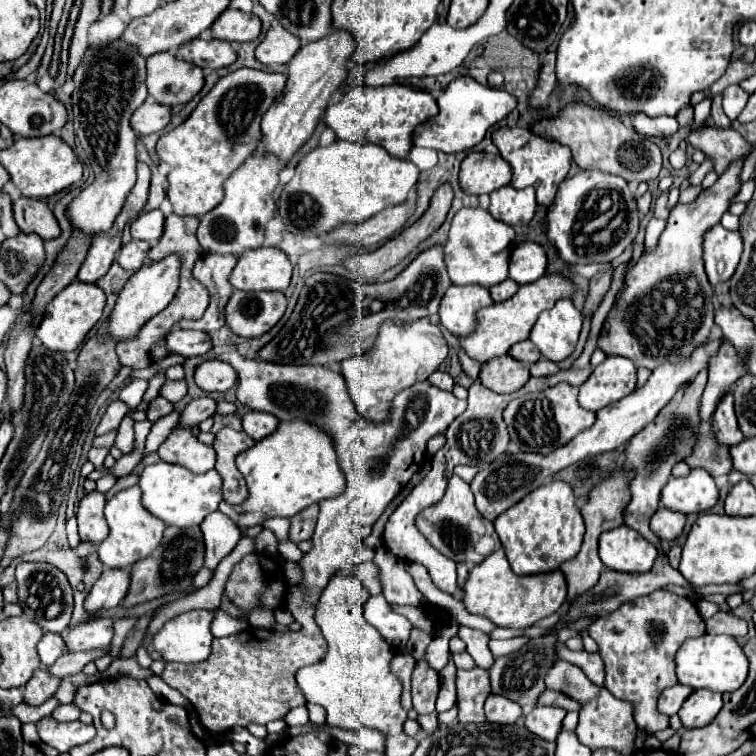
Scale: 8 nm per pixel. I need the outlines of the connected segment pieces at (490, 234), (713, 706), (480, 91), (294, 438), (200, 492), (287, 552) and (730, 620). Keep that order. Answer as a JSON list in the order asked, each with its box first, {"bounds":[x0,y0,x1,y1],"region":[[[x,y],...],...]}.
[{"bounds":[444,207,514,289],"region":[[[472,207],[460,209],[452,219],[450,233],[444,243],[444,263],[450,281],[454,285],[476,283],[486,289],[494,283],[502,283],[508,277],[508,257],[514,237],[514,229],[496,221],[488,211]]]},{"bounds":[678,689,722,729],"region":[[[696,689],[680,707],[678,715],[684,725],[684,729],[704,727],[708,725],[722,709],[722,695],[708,691],[708,689]]]},{"bounds":[414,75,516,153],"region":[[[462,75],[462,77],[456,77],[454,81],[450,81],[448,87],[442,91],[442,95],[436,101],[438,101],[440,113],[416,127],[414,145],[432,147],[442,153],[460,153],[460,151],[472,149],[474,145],[478,145],[484,139],[486,131],[492,125],[502,121],[516,107],[516,99],[510,93],[492,89],[492,87],[484,87],[468,75]]]},{"bounds":[220,419,346,529],"region":[[[300,419],[280,421],[270,437],[264,437],[236,457],[236,467],[246,479],[248,499],[240,505],[220,505],[220,511],[240,529],[262,525],[270,517],[290,519],[312,503],[340,495],[346,487],[332,437]]]},{"bounds":[140,461,222,527],"region":[[[158,461],[154,465],[144,467],[140,481],[142,503],[144,507],[162,519],[166,525],[176,527],[194,527],[204,521],[204,517],[218,509],[222,501],[222,479],[216,469],[206,473],[192,473],[182,465],[170,465],[166,461]]]},{"bounds":[278,541,302,563],"region":[[[284,541],[278,545],[278,553],[284,557],[284,561],[292,561],[292,563],[300,563],[302,559],[302,551],[292,543],[292,541]]]},{"bounds":[706,611,747,638],"region":[[[720,611],[718,615],[706,621],[706,631],[711,635],[729,635],[739,638],[747,634],[747,622],[730,612]]]}]

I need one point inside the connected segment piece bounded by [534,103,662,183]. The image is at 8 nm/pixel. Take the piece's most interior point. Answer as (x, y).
(599, 141)

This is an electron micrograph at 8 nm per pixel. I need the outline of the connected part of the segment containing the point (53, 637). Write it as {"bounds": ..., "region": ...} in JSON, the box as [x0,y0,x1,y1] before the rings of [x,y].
{"bounds":[38,633,66,667],"region":[[[46,633],[42,637],[42,641],[38,643],[38,655],[40,655],[40,661],[50,667],[60,655],[66,653],[66,643],[62,639],[62,635],[58,633]]]}

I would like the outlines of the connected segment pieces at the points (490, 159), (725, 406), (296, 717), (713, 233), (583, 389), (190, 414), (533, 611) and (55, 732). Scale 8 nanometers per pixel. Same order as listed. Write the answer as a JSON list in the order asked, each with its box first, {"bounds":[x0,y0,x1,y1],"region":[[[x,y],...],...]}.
[{"bounds":[460,153,510,195],"region":[[[470,153],[462,161],[460,169],[460,189],[466,195],[492,193],[510,183],[510,165],[494,153]]]},{"bounds":[711,395,744,445],"region":[[[726,395],[720,401],[711,420],[711,430],[720,443],[736,445],[744,439],[744,435],[738,427],[738,421],[736,421],[736,415],[734,415],[734,397],[732,395]]]},{"bounds":[284,705,308,727],"region":[[[306,705],[288,711],[288,715],[284,717],[284,721],[286,721],[290,727],[294,727],[294,725],[306,725],[306,723],[308,723],[308,709],[306,709]]]},{"bounds":[702,225,742,285],"region":[[[722,225],[710,227],[702,239],[706,275],[712,285],[728,281],[742,255],[742,237],[738,231],[728,231]]]},{"bounds":[578,357,636,411],"region":[[[606,357],[586,383],[580,385],[578,403],[588,411],[598,411],[636,389],[636,367],[624,357]]]},{"bounds":[180,397,216,427],"region":[[[200,397],[200,399],[192,399],[188,403],[188,407],[182,411],[180,415],[180,423],[184,423],[186,427],[194,427],[198,423],[202,423],[204,419],[212,417],[216,411],[216,401],[212,397]]]},{"bounds":[462,549,566,629],"region":[[[502,549],[488,555],[482,563],[472,565],[462,589],[462,603],[468,613],[482,615],[490,619],[496,627],[508,629],[532,627],[536,621],[556,613],[566,601],[566,579],[562,571],[552,571],[544,575],[516,575],[512,573]]]},{"bounds":[36,717,96,753],"region":[[[44,717],[36,723],[38,727],[38,735],[44,743],[52,745],[54,749],[58,749],[60,753],[70,751],[76,745],[88,743],[90,739],[94,739],[96,729],[94,725],[84,725],[80,721],[70,721],[70,723],[60,723],[52,717]]]}]

